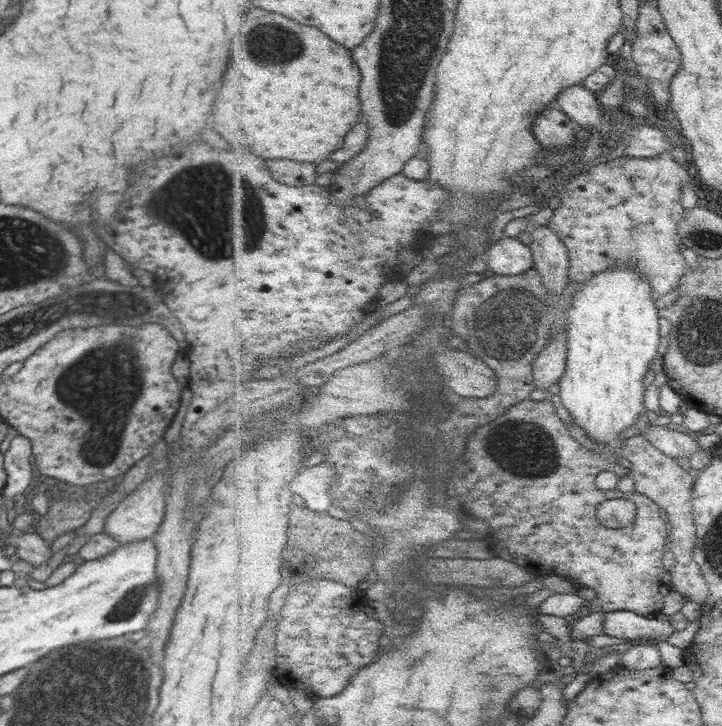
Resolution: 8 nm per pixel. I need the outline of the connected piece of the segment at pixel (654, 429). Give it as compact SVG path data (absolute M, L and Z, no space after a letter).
M648 426L642 431L641 436L652 439L656 448L660 448L662 452L673 456L674 458L682 458L683 456L691 457L698 451L698 444L694 443L694 438L684 434L684 430L670 430L666 426Z

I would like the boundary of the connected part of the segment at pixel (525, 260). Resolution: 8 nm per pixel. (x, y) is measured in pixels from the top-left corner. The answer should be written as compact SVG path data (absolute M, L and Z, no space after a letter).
M506 237L494 242L488 256L490 270L498 275L520 276L527 270L536 270L533 248L518 237Z

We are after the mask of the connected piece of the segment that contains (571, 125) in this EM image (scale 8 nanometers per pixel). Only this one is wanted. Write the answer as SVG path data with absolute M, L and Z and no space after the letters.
M551 106L535 122L535 133L539 141L550 149L573 148L578 142L576 121L562 109Z

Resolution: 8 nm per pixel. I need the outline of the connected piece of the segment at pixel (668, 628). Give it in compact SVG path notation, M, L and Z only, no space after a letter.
M619 610L616 612L607 612L605 622L605 634L618 638L640 640L640 638L650 638L652 641L667 641L676 634L676 628L670 620L658 620L654 616L645 617L632 610Z

